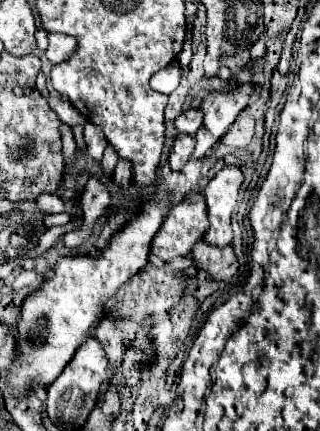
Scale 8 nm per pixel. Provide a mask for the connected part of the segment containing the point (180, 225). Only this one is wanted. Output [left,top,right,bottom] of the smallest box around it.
[150,193,208,263]

